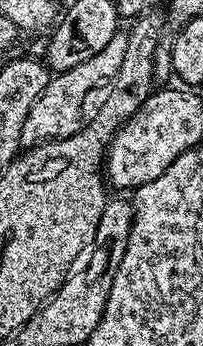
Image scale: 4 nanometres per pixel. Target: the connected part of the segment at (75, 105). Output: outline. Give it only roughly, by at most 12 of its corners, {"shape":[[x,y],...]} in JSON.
{"shape":[[119,33],[87,61],[56,72],[23,121],[30,148],[77,134],[81,108],[112,84],[127,53]]}

